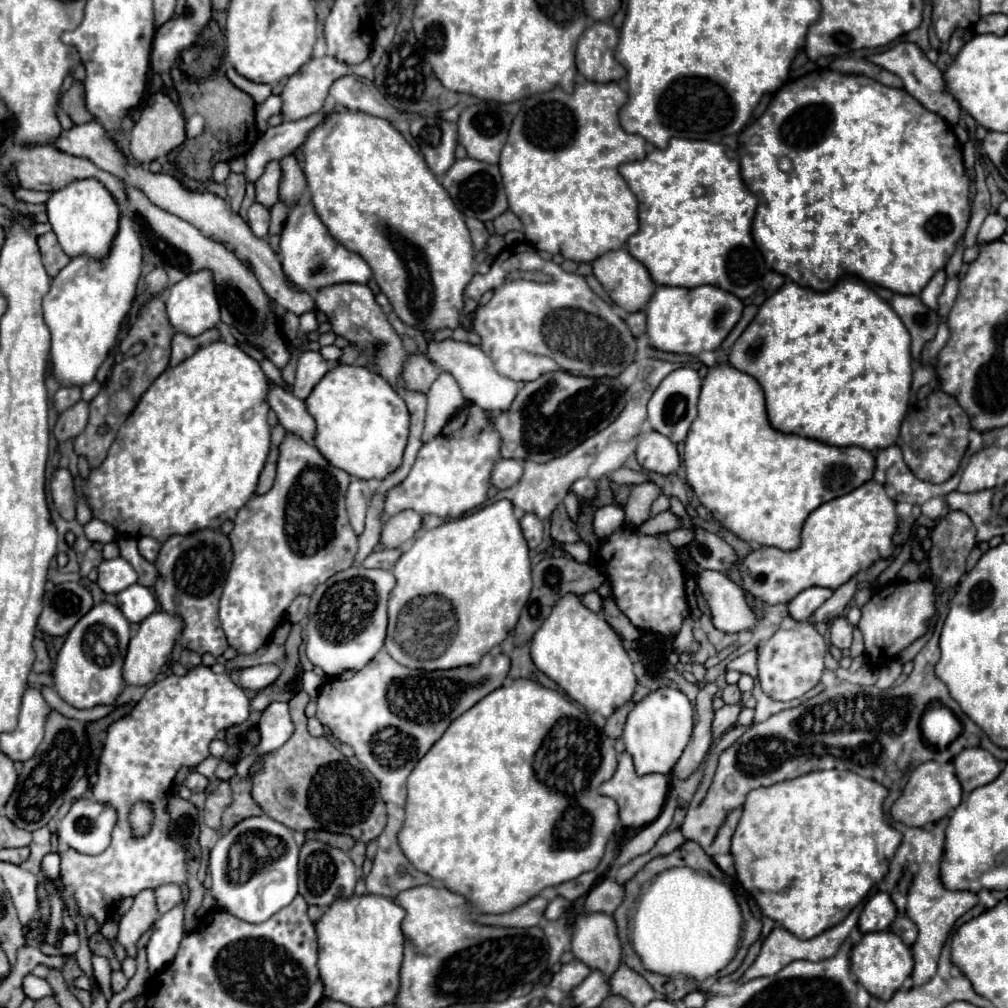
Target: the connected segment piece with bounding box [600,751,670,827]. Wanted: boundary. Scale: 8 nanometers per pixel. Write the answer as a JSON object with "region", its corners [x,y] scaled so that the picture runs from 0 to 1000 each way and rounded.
{"region":[[[619,745],[619,747],[613,749],[613,761],[611,761],[607,773],[595,779],[595,789],[607,791],[613,797],[615,814],[617,814],[619,820],[637,820],[637,818],[647,816],[647,813],[651,813],[651,809],[655,809],[655,803],[659,799],[663,783],[665,783],[665,775],[663,775],[661,769],[645,767],[645,769],[637,769],[635,771],[629,765],[627,751]]]}

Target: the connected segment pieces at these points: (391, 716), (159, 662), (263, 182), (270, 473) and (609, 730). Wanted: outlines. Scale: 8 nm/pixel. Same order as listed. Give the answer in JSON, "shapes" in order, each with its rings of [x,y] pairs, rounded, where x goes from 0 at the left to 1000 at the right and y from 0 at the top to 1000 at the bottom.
{"shapes":[[[[379,644],[349,674],[321,678],[315,691],[313,711],[325,719],[337,737],[351,743],[365,765],[377,777],[377,789],[385,797],[403,797],[403,773],[425,743],[438,731],[444,719],[494,684],[506,666],[506,654],[482,648],[474,660],[460,660],[442,666],[417,666],[393,658]]],[[[155,606],[147,614],[143,614],[139,618],[137,628],[129,634],[129,640],[127,640],[127,648],[125,648],[123,662],[121,662],[123,678],[125,680],[149,680],[157,672],[161,660],[169,656],[169,648],[171,648],[171,642],[177,630],[179,630],[179,614],[175,614],[175,610],[163,610],[163,606]]],[[[269,160],[262,174],[254,180],[254,199],[268,207],[276,199],[276,182],[280,174],[278,162]]],[[[270,445],[268,451],[266,451],[266,457],[258,469],[258,475],[256,475],[256,483],[254,483],[254,491],[260,491],[262,487],[266,487],[272,479],[272,473],[274,473],[274,455],[276,455],[276,445]]],[[[621,697],[617,701],[613,701],[603,713],[601,713],[601,719],[599,719],[599,727],[607,733],[613,733],[617,729],[617,723],[619,723],[619,713],[623,709],[623,705],[629,701],[629,697]]]]}

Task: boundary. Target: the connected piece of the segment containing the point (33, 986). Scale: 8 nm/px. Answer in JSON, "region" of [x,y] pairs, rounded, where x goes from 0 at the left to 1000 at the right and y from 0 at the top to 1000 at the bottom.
{"region":[[[32,965],[24,969],[22,981],[24,981],[24,985],[26,985],[28,989],[32,989],[32,991],[42,991],[42,989],[48,989],[48,987],[54,985],[52,979],[46,975],[46,971],[40,971],[40,969],[32,967]]]}

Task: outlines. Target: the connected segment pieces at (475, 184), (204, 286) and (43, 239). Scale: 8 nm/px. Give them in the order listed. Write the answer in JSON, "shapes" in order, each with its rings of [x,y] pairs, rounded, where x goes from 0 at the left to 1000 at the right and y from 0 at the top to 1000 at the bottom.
{"shapes":[[[[466,156],[452,158],[450,164],[442,170],[442,174],[438,178],[438,184],[446,191],[452,205],[462,215],[472,215],[476,219],[484,219],[484,217],[490,217],[504,207],[504,199],[502,199],[502,193],[500,193],[494,164],[472,160],[472,158],[466,158]]],[[[196,269],[194,273],[185,273],[181,279],[173,281],[167,289],[167,297],[163,295],[165,313],[169,322],[187,334],[194,334],[206,326],[210,326],[218,318],[218,305],[214,301],[214,291],[210,289],[210,273],[206,269]]],[[[48,229],[48,231],[40,233],[38,235],[38,245],[40,245],[40,251],[42,251],[42,261],[44,261],[50,275],[54,275],[62,265],[67,263],[69,255],[63,253],[62,245],[56,239],[54,229]]]]}

